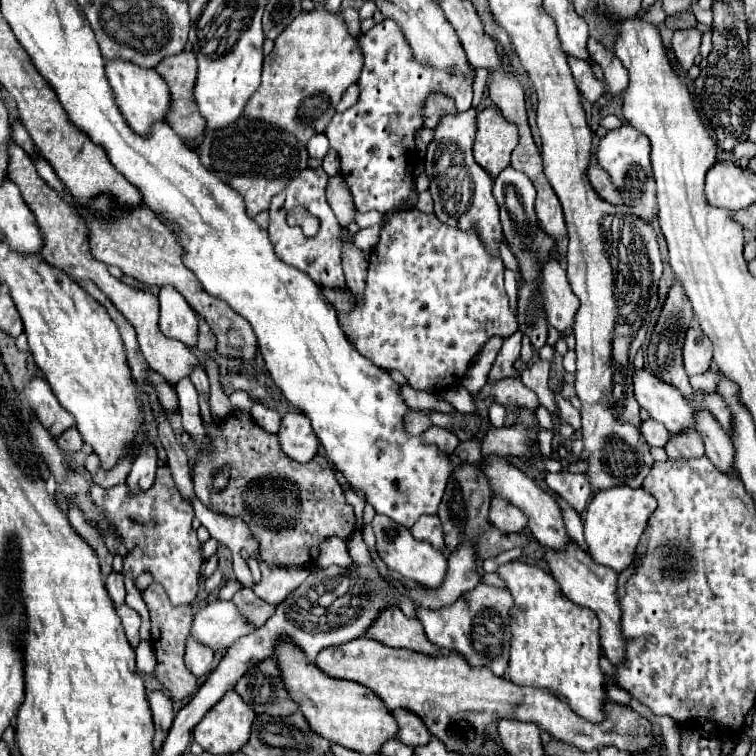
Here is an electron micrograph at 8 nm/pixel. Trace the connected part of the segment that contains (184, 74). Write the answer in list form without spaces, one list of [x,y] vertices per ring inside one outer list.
[[[180,52],[178,56],[164,58],[156,72],[166,80],[172,92],[172,108],[168,112],[170,128],[180,138],[200,138],[206,120],[194,106],[194,82],[198,74],[198,62],[192,52]]]

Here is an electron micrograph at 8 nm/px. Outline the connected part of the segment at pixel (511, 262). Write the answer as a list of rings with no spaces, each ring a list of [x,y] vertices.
[[[504,242],[500,245],[500,257],[502,258],[505,267],[514,272],[517,284],[520,285],[520,269],[518,266],[518,261],[516,260],[512,249]]]

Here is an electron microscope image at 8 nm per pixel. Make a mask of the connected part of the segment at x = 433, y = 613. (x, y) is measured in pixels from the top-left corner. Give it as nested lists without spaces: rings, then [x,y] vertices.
[[[480,582],[474,590],[464,594],[460,600],[440,610],[428,610],[418,606],[418,620],[422,622],[430,642],[434,642],[444,650],[460,652],[462,656],[466,656],[466,662],[470,662],[470,666],[474,668],[488,666],[494,674],[502,678],[506,676],[508,652],[512,640],[510,614],[508,614],[512,604],[514,604],[512,596],[506,588],[494,588]]]

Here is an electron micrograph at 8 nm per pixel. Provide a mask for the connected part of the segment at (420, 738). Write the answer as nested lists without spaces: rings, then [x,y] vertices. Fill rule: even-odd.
[[[394,710],[392,716],[398,722],[398,740],[404,742],[406,746],[422,746],[426,742],[430,742],[432,734],[426,730],[426,726],[422,726],[422,718],[418,718],[416,714],[410,714],[410,710]]]

